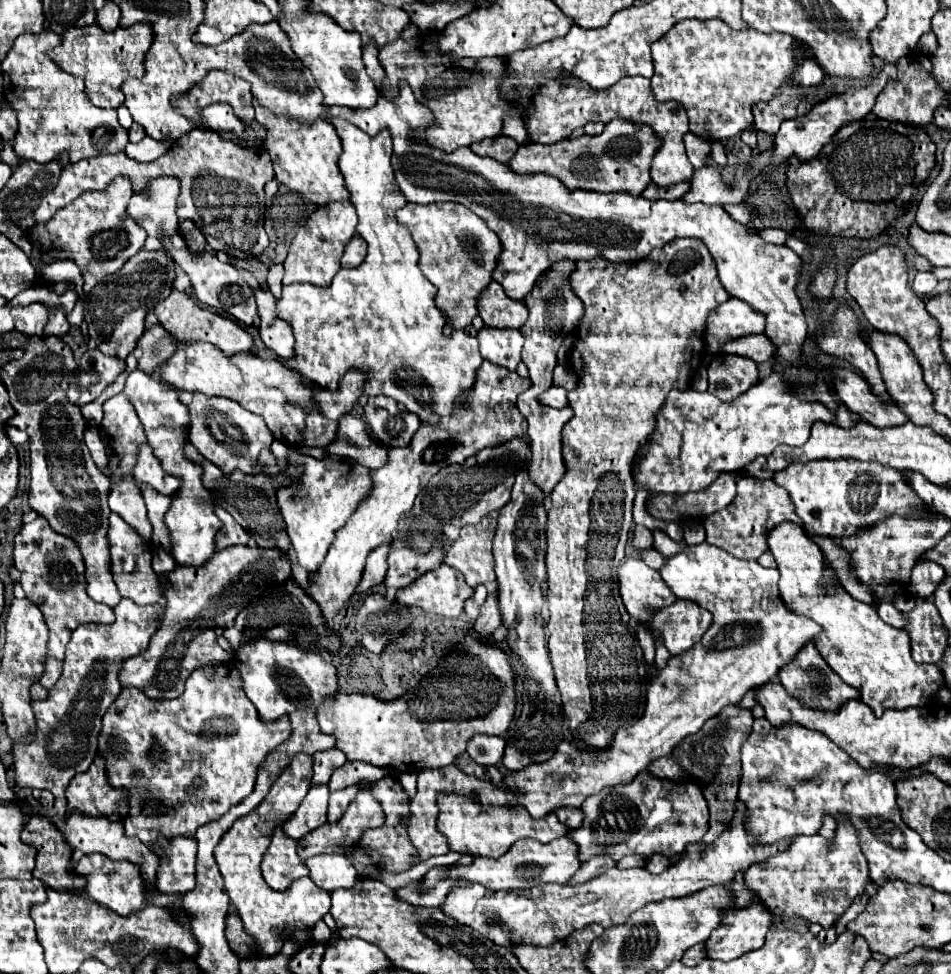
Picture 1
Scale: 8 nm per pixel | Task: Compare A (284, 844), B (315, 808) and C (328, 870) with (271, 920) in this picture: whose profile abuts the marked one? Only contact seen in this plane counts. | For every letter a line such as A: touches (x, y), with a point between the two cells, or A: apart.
A: touches (261, 869)
B: touches (299, 805)
C: touches (317, 885)

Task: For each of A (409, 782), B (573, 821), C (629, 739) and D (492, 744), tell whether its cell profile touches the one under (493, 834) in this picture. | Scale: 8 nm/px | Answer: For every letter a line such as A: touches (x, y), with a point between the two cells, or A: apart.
A: apart
B: touches (560, 821)
C: touches (480, 801)
D: apart

